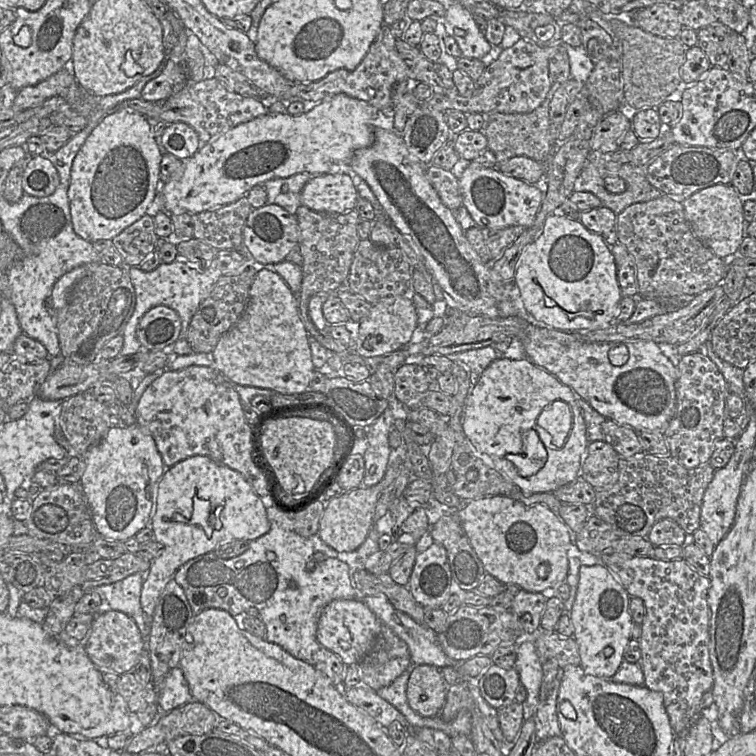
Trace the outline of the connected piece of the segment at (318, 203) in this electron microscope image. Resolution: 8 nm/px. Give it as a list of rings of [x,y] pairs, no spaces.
[[[348,174],[312,178],[301,192],[301,205],[318,213],[344,214],[356,208],[358,192]]]

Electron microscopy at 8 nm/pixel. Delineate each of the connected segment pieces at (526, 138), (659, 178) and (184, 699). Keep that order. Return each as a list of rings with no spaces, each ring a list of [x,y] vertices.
[[[552,82],[545,100],[529,113],[481,113],[484,123],[481,132],[486,136],[488,149],[491,150],[497,160],[497,166],[515,156],[526,156],[535,161],[546,161],[552,155],[552,143],[549,121],[549,105],[553,94],[561,83]]]
[[[673,144],[646,166],[648,182],[663,195],[683,202],[695,192],[706,187],[731,184],[735,167],[739,160],[747,159],[739,150],[710,149],[699,146]]]
[[[172,668],[165,680],[159,684],[156,702],[161,712],[169,712],[195,700],[182,669]]]

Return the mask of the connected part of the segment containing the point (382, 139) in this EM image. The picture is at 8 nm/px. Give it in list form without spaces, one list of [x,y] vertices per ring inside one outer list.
[[[380,127],[374,135],[374,143],[356,150],[348,164],[369,185],[389,222],[416,245],[442,290],[469,315],[517,316],[511,301],[514,283],[492,272],[472,248],[455,213],[442,203],[428,180],[427,166],[409,152],[403,135]]]

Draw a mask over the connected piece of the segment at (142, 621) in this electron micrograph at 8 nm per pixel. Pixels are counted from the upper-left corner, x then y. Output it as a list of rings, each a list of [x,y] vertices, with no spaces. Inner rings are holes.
[[[135,573],[115,583],[96,586],[92,591],[100,595],[104,611],[120,611],[135,621],[142,636],[144,651],[147,651],[152,616],[147,616],[140,604],[144,574]]]

